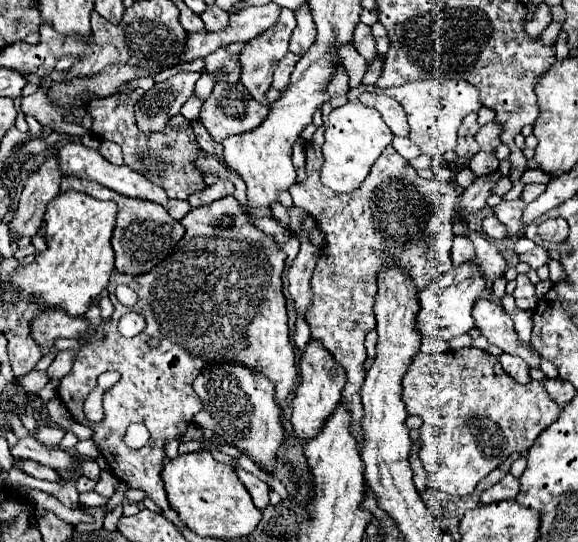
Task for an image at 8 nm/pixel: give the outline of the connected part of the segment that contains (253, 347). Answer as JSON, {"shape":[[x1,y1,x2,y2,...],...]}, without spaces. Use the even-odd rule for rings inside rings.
{"shape":[[233,196,191,208,181,224,185,226,185,236,165,262,141,276,125,276,117,270,111,274,109,296,115,312,109,322,97,328,89,344,77,352,71,374,59,382,59,396,65,392,63,402,73,418,93,428,93,442,107,462,113,462,113,474,133,488,143,488,147,498,161,510,169,508,161,480,165,442,179,438,201,410,201,400,191,384,205,366,215,360,237,360,265,374,275,382,279,404,283,404,297,380,281,282,285,268,281,246,241,212],[117,284,127,284,137,292,139,302,133,308,123,306,115,298],[131,310,143,314,147,326,135,338,123,338,117,332,117,324],[151,336,159,338,161,346,151,348,147,344],[107,370,117,370,121,380,111,390,105,390,105,416,95,424,83,414,83,402,89,390,95,388,97,376],[131,422,141,422,151,432,149,442,139,450,131,450,123,440]]}

